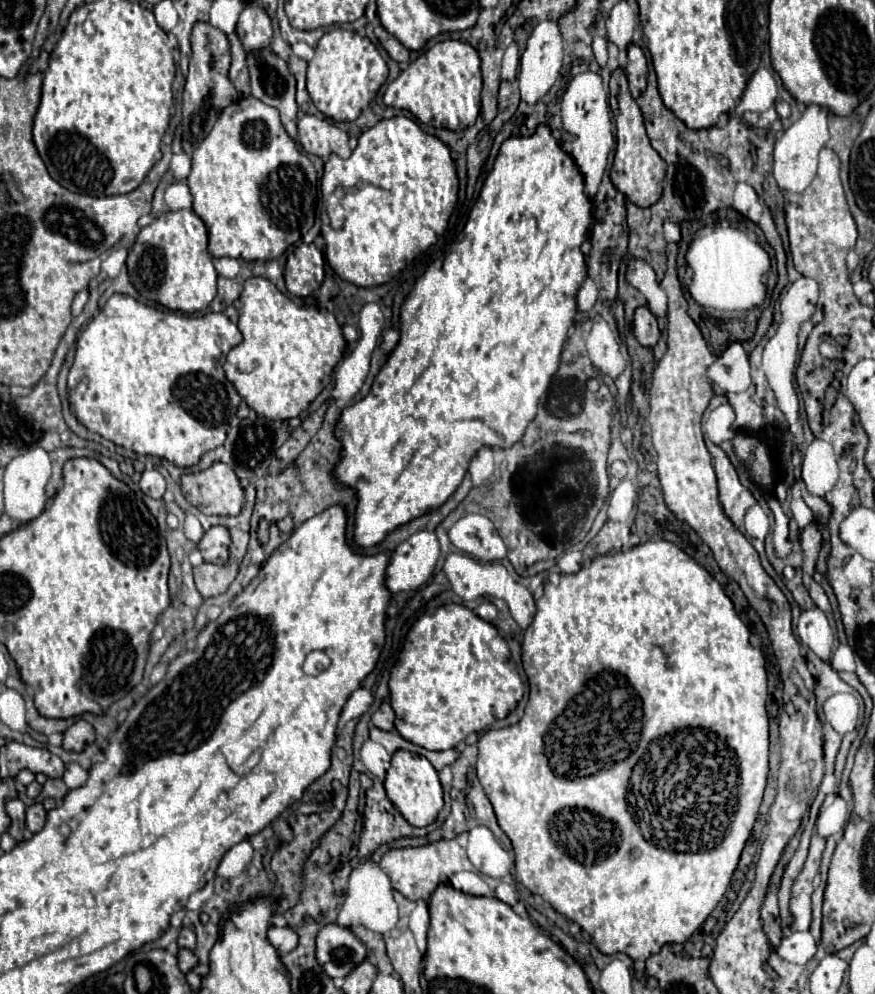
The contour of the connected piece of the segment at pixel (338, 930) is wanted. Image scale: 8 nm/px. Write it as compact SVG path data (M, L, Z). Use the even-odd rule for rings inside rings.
M327 924L317 936L317 962L331 978L345 978L367 958L367 948L349 930L339 924Z

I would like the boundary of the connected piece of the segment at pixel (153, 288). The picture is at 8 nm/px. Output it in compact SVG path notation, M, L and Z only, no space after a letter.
M185 152L173 156L171 172L175 174L177 182L165 190L165 202L171 210L177 212L167 212L155 218L153 224L141 228L127 256L127 272L131 284L143 298L159 302L169 310L187 314L205 310L217 292L217 272L213 268L213 258L207 252L207 228L193 210L183 210L190 209L193 200L189 186L179 180L185 180L190 170L191 158Z

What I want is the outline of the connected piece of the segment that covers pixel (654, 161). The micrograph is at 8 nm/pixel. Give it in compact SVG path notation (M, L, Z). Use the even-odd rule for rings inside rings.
M619 68L611 74L609 90L611 90L609 104L611 104L611 112L617 126L617 144L615 144L615 162L611 168L611 182L615 184L619 192L625 194L629 202L633 202L639 208L647 208L655 204L663 192L661 182L665 178L665 160L651 146L645 126L643 126L641 110L629 92L625 74Z

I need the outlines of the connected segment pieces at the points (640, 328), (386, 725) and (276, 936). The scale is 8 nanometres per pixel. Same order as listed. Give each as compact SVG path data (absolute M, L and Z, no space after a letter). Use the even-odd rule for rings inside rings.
M641 306L635 310L635 320L633 320L633 334L637 342L643 348L653 348L657 340L661 338L661 330L657 326L657 318L647 306Z
M383 702L383 704L379 706L379 710L371 716L371 722L373 722L377 728L381 728L381 730L387 730L387 732L393 732L393 730L395 730L395 728L393 728L395 712L393 712L393 708L389 706L389 702Z
M271 928L267 934L269 942L279 950L281 956L289 954L293 948L297 948L297 932L293 932L291 928Z

